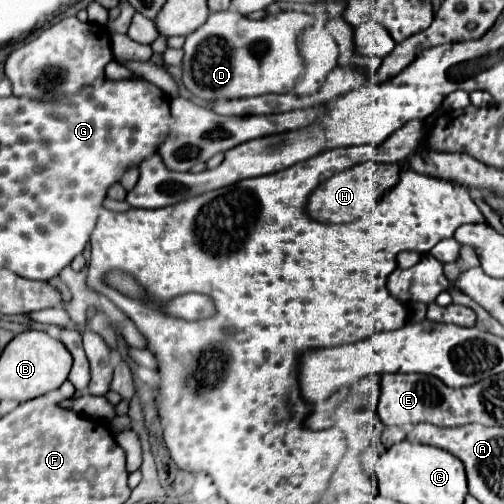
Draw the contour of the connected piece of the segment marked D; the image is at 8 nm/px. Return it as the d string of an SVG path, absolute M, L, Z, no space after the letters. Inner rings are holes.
M214 12L184 44L182 82L202 100L242 98L260 94L286 94L304 74L300 34L316 26L316 18L304 12L278 12L262 20L250 20L240 12Z

